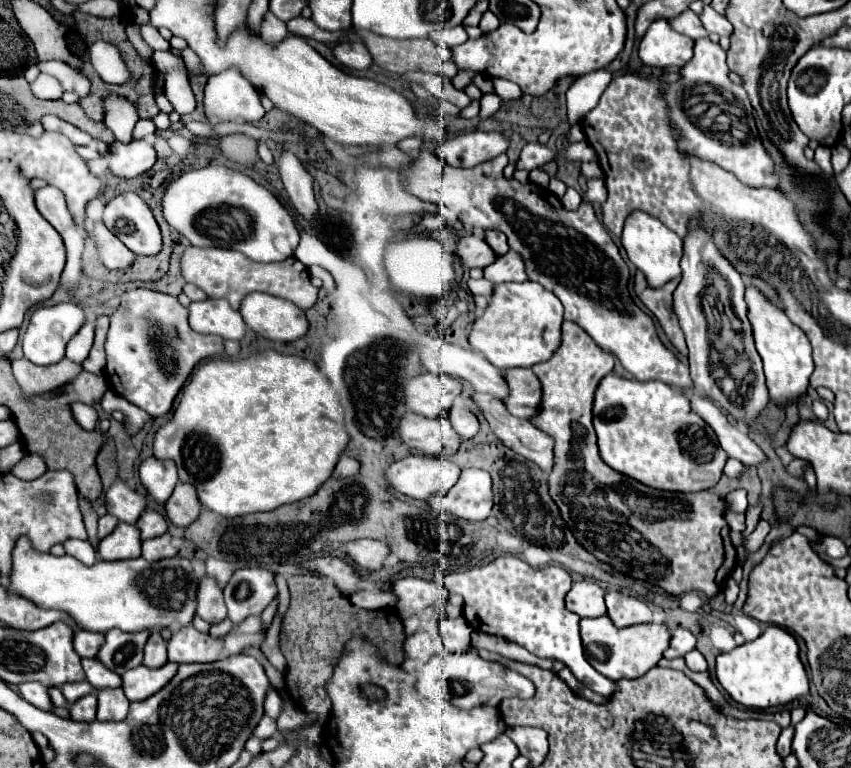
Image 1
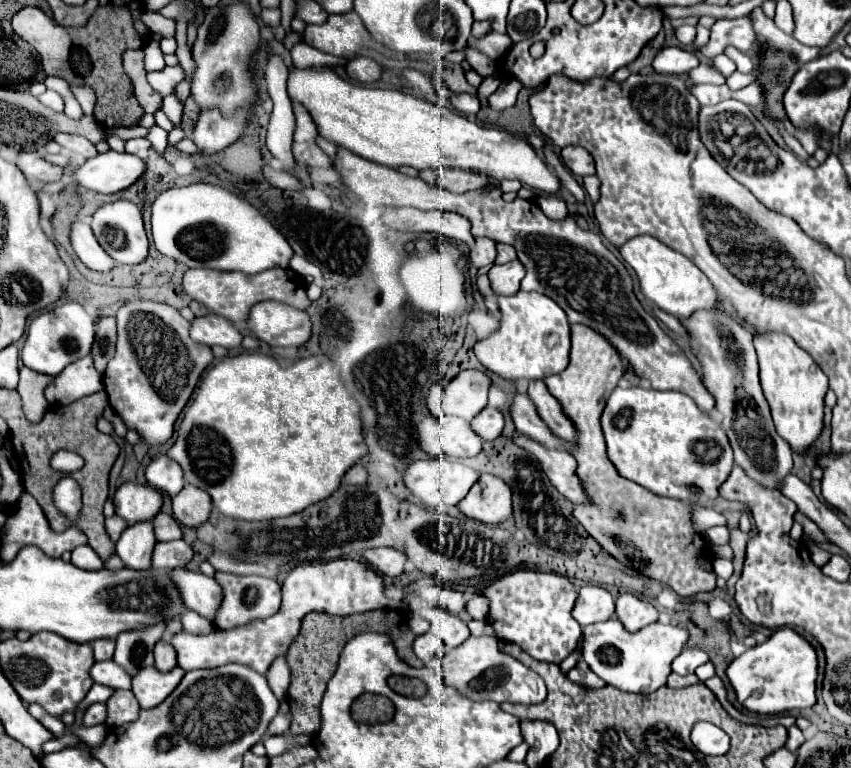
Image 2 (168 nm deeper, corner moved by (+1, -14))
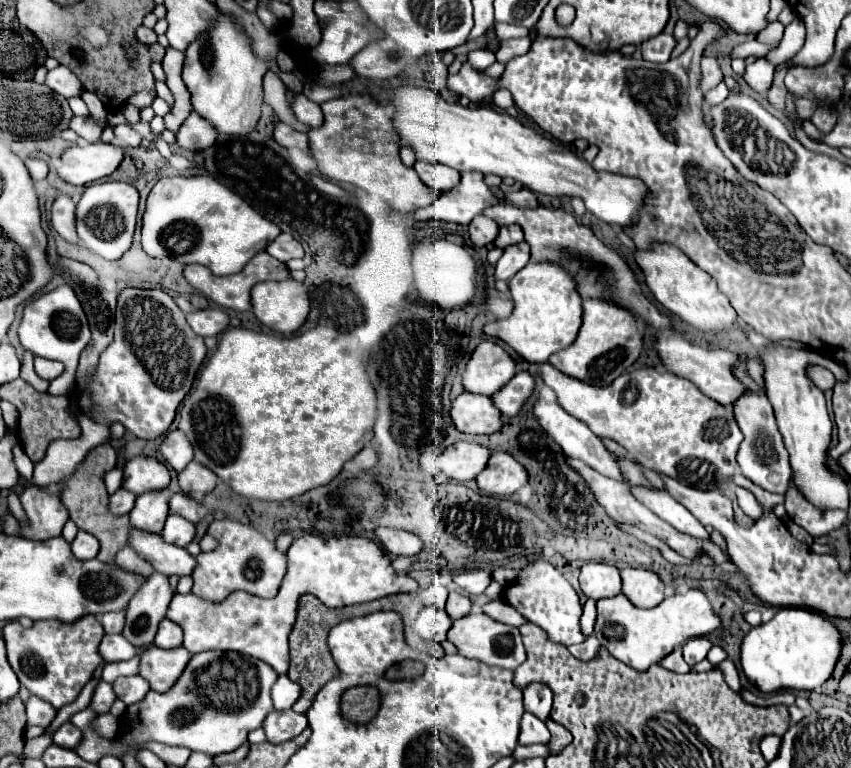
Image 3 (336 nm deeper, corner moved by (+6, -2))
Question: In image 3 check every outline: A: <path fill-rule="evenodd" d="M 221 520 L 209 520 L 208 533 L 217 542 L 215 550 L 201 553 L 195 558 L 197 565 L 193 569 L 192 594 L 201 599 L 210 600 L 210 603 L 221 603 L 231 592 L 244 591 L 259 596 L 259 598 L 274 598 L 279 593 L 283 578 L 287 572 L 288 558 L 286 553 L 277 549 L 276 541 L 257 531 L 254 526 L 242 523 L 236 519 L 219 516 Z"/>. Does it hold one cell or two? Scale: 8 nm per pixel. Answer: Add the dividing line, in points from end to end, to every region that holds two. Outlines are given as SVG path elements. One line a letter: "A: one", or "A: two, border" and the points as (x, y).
A: one

